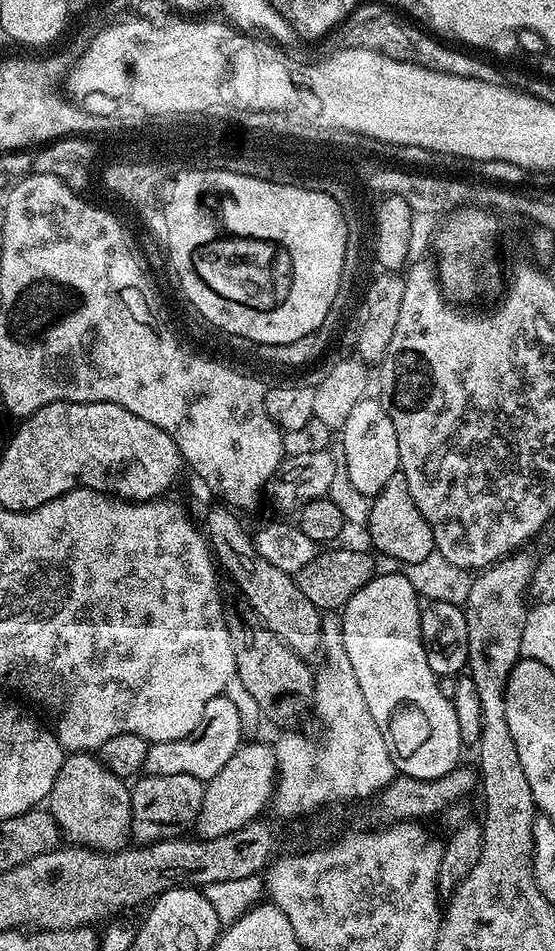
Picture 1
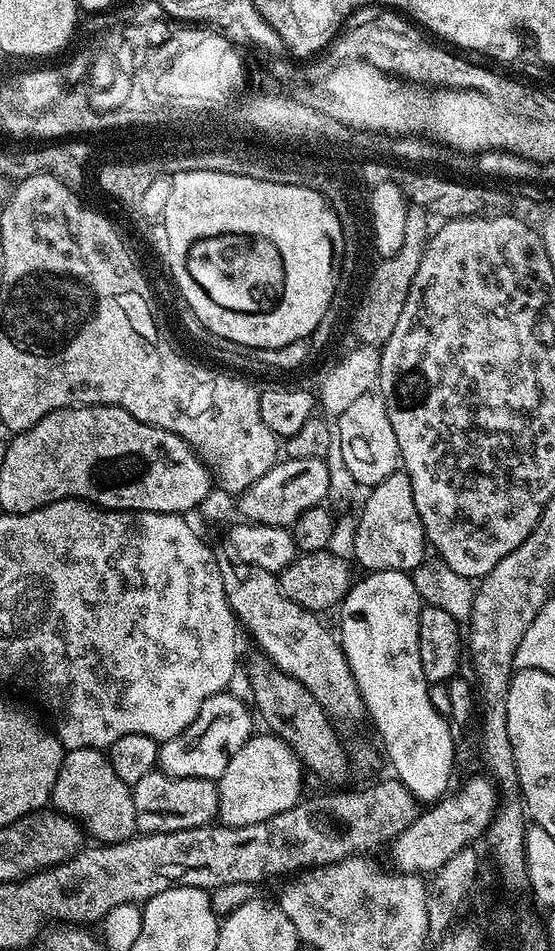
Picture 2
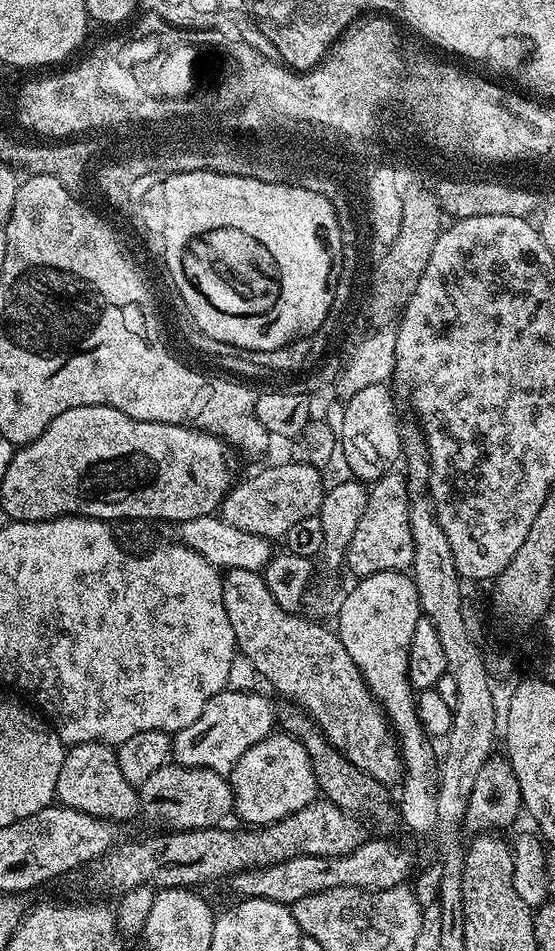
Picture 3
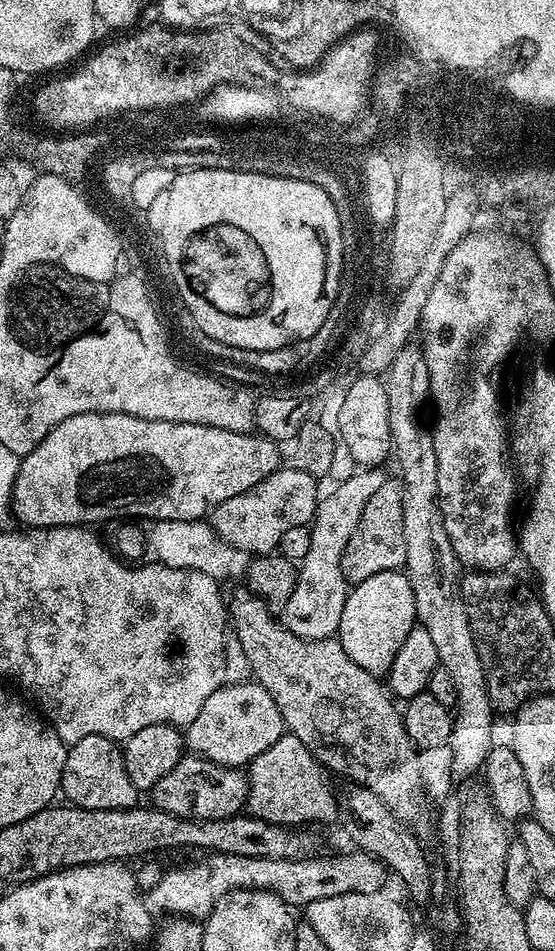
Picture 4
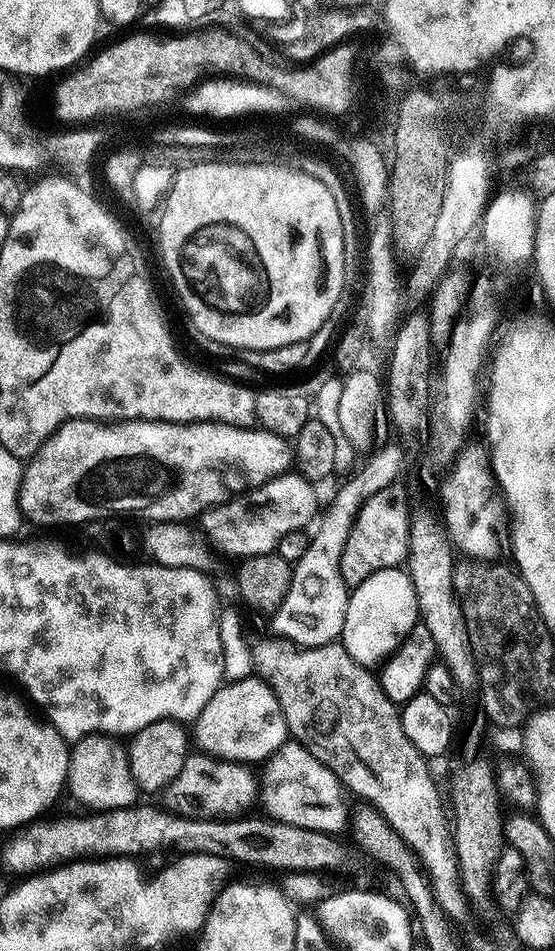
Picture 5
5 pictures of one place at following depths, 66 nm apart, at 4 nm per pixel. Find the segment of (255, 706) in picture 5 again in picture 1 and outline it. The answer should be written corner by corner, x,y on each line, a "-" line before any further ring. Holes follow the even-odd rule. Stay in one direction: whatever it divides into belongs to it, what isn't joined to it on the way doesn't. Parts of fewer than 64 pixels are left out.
215,696
206,702
206,714
202,714
202,722
186,738
178,738
170,742
158,742
148,745
144,772
157,776
158,774
190,774
202,781
210,781
234,758
240,749
246,733
242,726
242,718
238,718
238,710
228,696

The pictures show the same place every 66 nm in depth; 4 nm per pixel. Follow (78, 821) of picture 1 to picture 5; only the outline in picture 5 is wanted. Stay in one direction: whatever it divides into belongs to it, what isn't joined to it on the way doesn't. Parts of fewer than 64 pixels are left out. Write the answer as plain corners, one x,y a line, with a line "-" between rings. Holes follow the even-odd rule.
107,734
84,736
71,745
68,753
67,791
92,812
116,812
137,803
138,789
130,774
128,749
117,737

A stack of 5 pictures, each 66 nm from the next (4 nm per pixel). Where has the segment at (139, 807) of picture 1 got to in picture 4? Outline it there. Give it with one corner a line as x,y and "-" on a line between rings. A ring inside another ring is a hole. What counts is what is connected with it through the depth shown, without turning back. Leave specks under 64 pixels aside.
185,754
178,766
166,774
166,778
160,779
150,790
152,796
151,803
160,811
166,814
174,814
183,820
221,820
231,816
241,815
245,811
248,803
248,778
240,768
227,768
225,764
215,764
209,760
204,760
201,756

